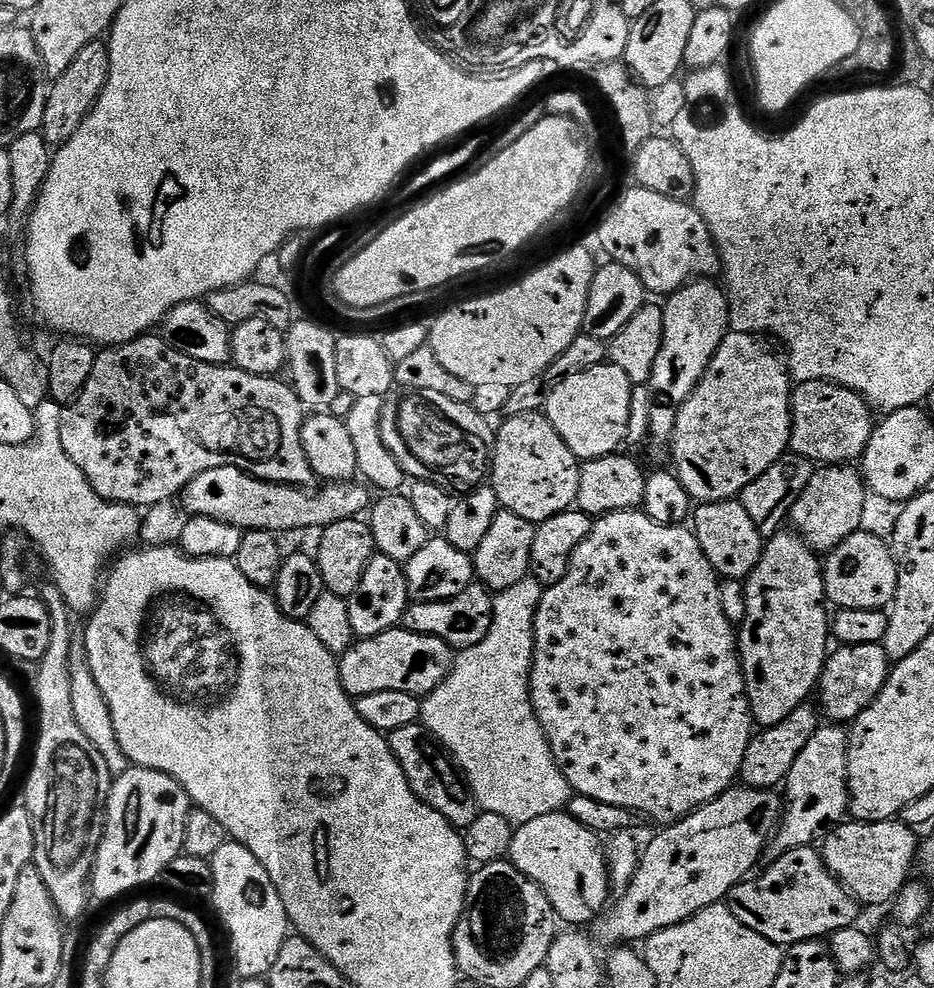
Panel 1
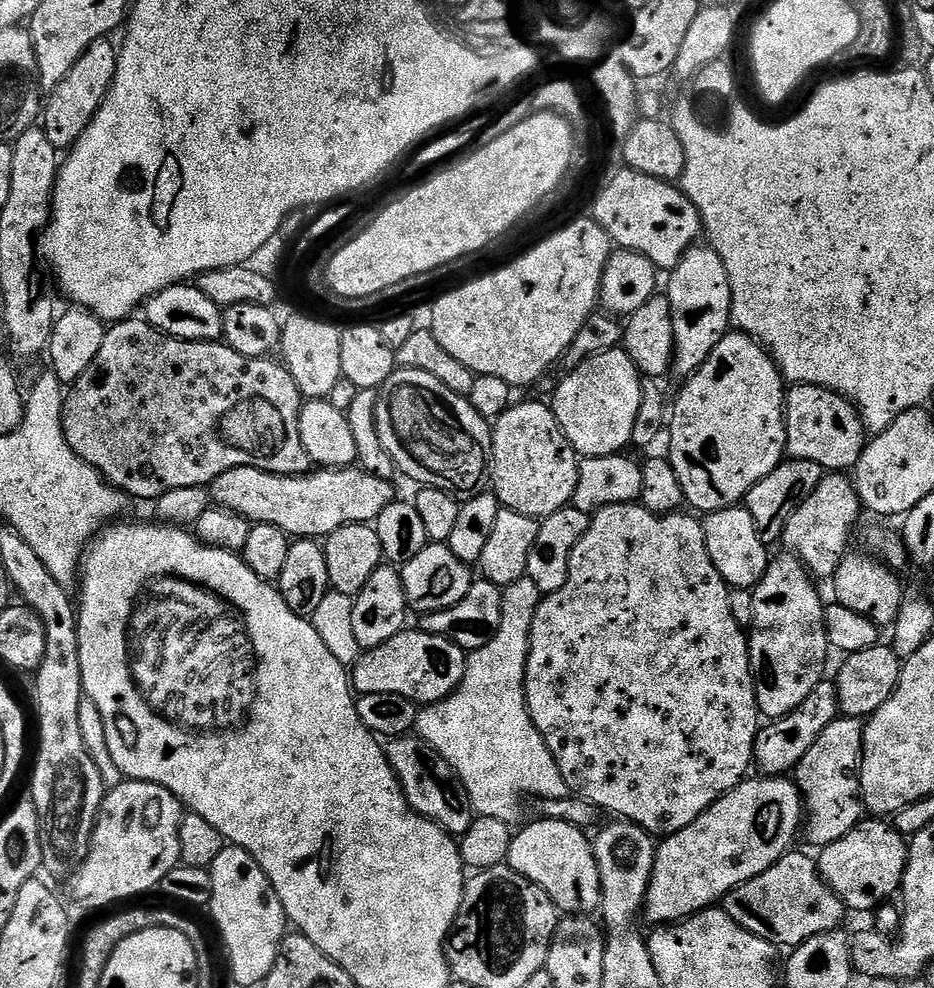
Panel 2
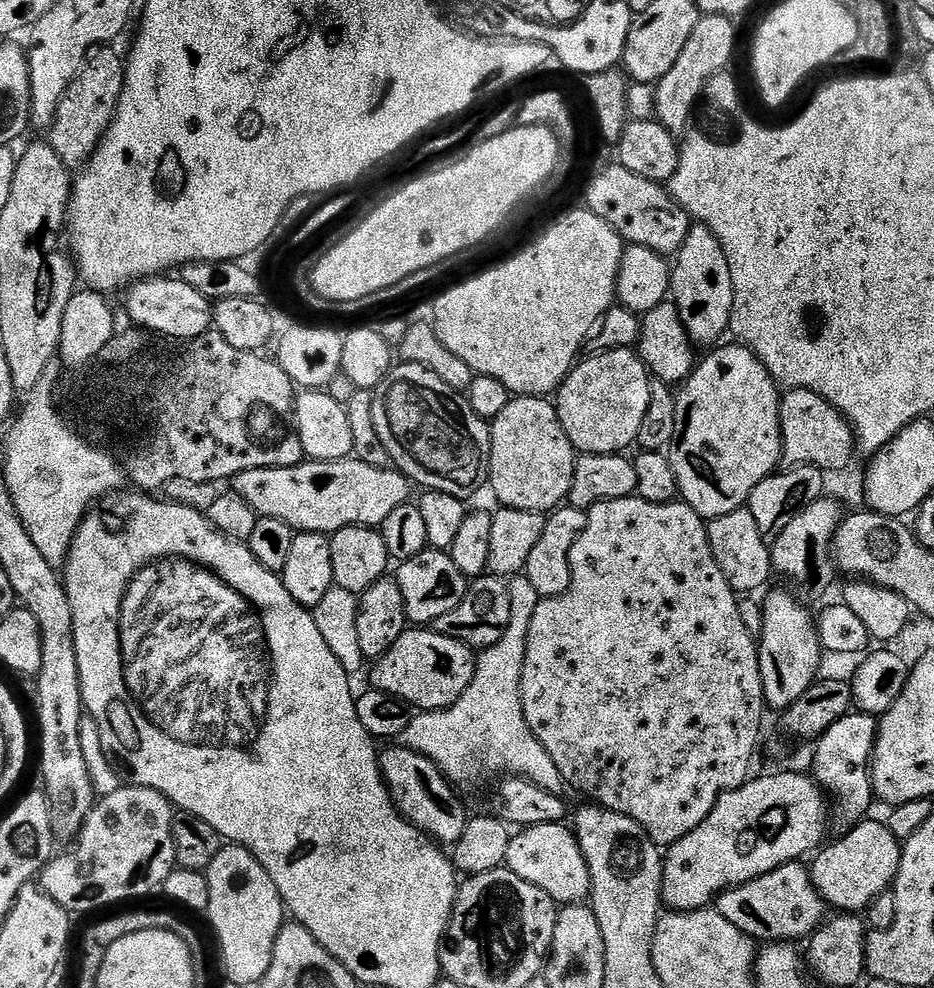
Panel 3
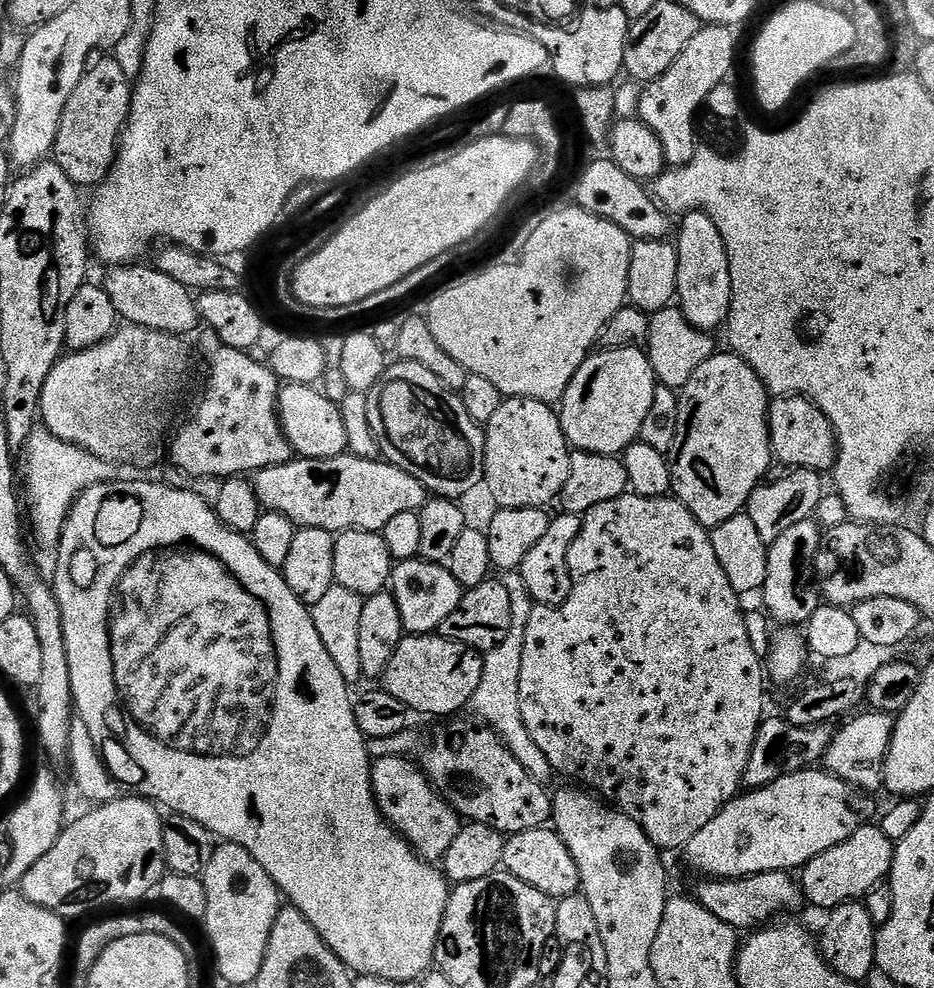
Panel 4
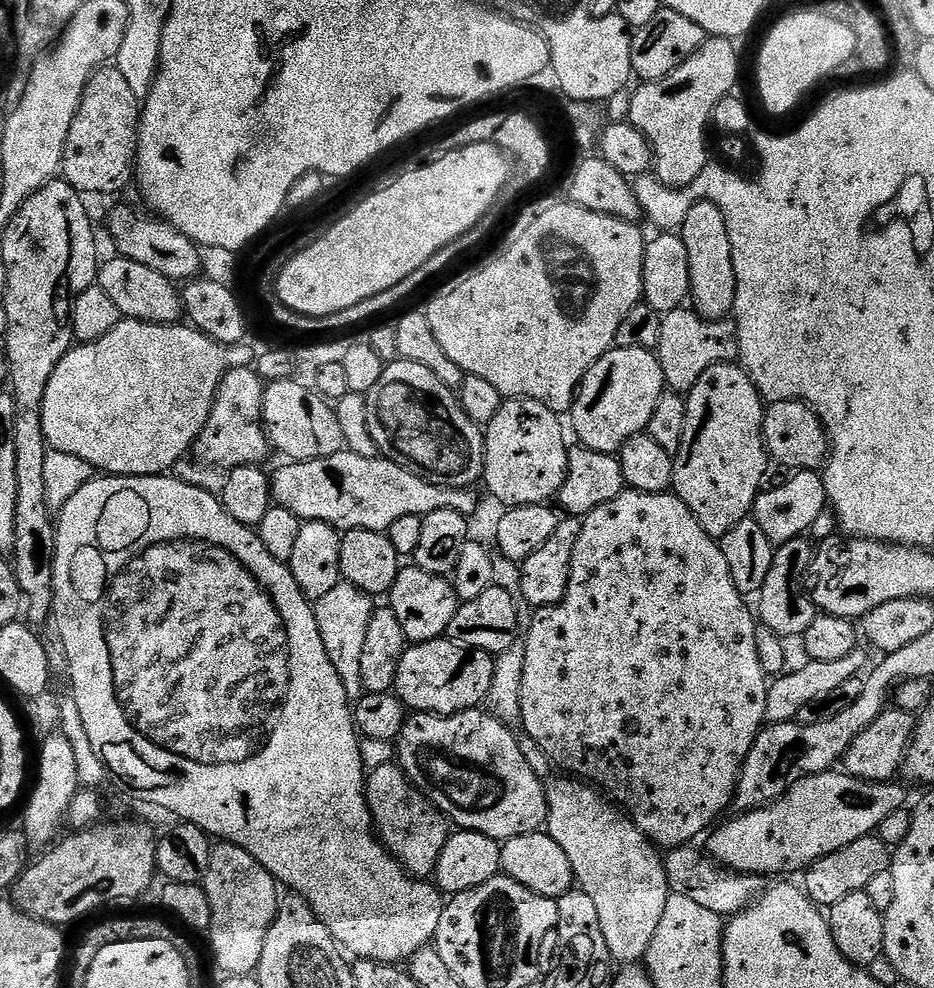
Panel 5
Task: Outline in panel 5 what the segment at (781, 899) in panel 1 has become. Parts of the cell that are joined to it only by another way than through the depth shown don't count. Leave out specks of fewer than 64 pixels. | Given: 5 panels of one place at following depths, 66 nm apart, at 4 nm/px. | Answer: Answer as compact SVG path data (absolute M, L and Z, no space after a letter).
M679 846L671 849L663 857L664 869L668 875L668 887L672 892L699 902L706 910L714 910L714 914L731 918L743 912L764 891L766 881L763 875L733 872L707 851L699 852L694 847L696 846Z

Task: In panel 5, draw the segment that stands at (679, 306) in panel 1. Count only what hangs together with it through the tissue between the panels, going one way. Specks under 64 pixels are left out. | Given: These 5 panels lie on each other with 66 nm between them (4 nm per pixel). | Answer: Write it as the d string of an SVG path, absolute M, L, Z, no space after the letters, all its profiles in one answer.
M699 200L682 218L678 234L686 246L690 261L691 307L708 320L721 320L732 312L736 297L734 258L730 250L730 234L726 234L726 218L710 200Z

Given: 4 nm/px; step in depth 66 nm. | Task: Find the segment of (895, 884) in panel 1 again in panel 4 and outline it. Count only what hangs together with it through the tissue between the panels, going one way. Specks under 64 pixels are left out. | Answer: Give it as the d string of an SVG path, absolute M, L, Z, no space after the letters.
M861 826L854 834L850 834L850 838L846 838L846 842L830 846L830 850L810 858L810 862L804 865L798 876L803 899L809 900L816 908L824 908L823 910L859 901L870 890L874 890L874 886L889 879L895 853L894 841L886 838L878 826Z

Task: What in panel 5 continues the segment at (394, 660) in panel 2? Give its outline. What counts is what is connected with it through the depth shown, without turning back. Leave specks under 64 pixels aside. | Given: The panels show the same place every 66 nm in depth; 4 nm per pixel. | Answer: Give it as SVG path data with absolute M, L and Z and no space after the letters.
M421 640L405 647L398 662L395 695L412 712L434 712L453 716L468 708L480 708L487 701L494 682L496 656L486 650L467 648L457 640Z

